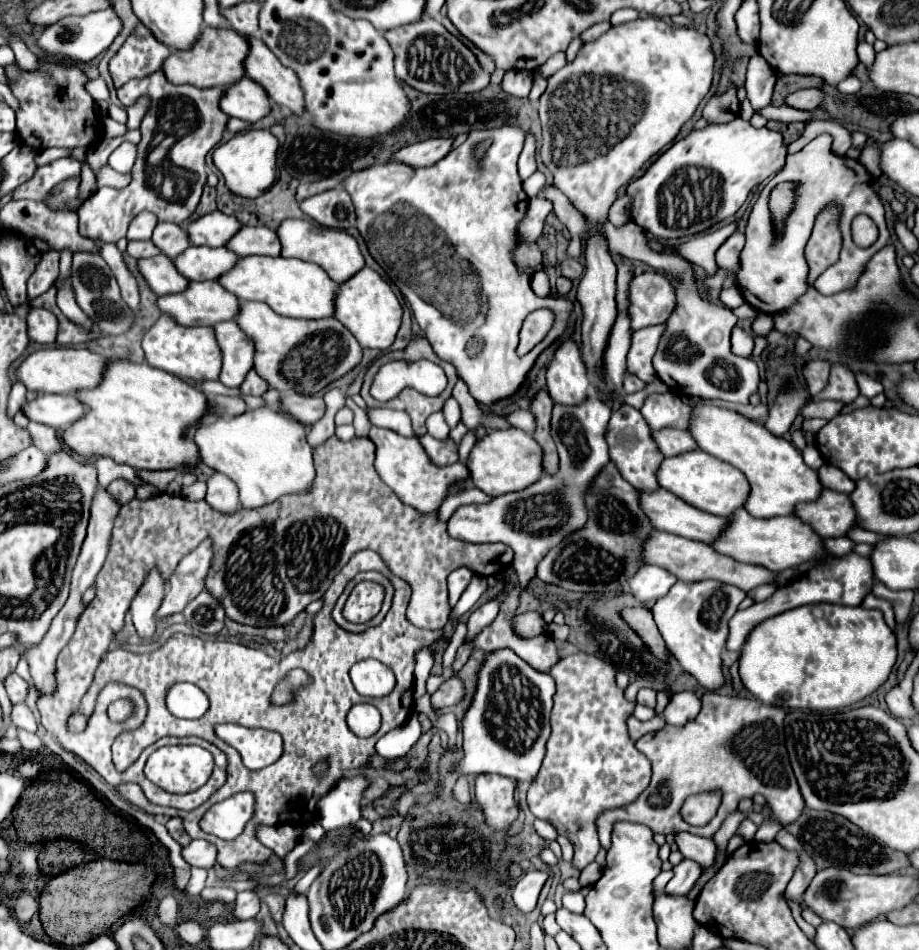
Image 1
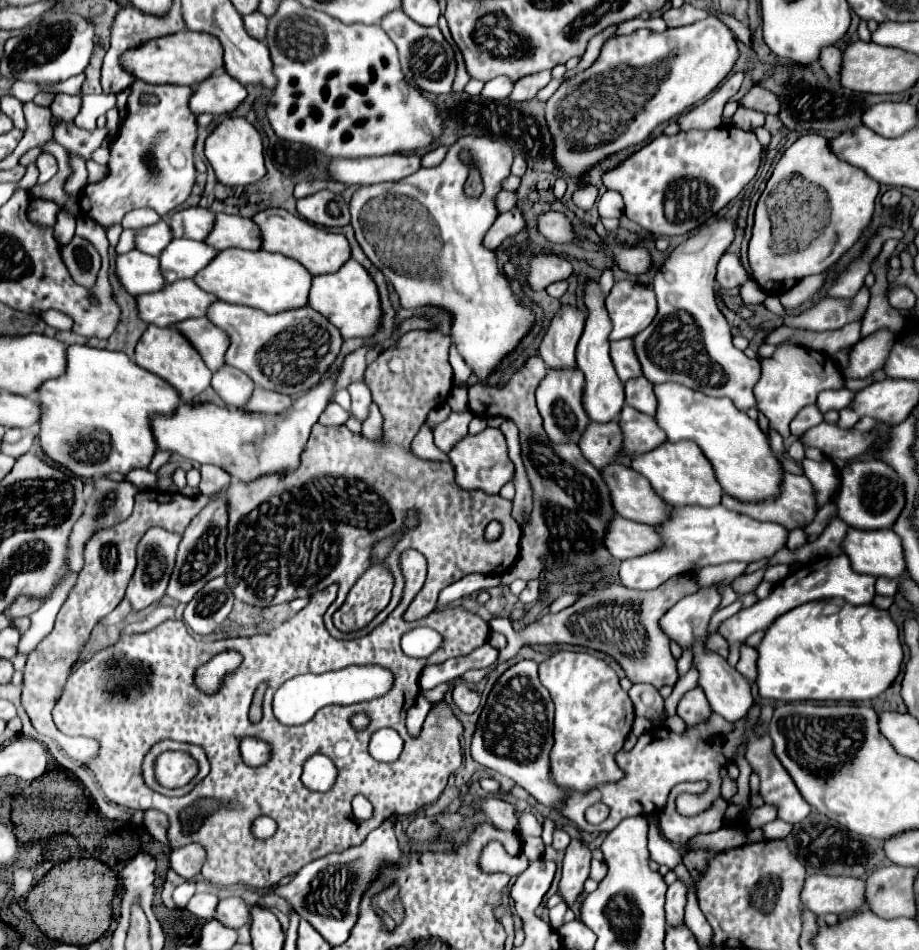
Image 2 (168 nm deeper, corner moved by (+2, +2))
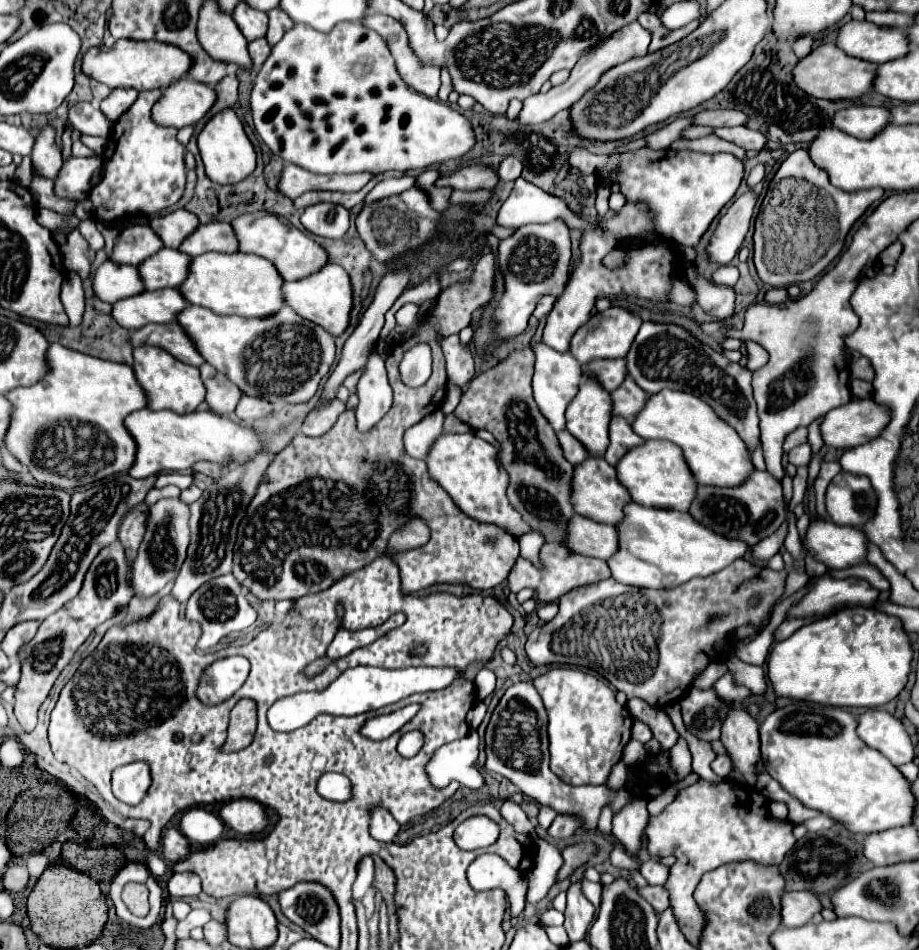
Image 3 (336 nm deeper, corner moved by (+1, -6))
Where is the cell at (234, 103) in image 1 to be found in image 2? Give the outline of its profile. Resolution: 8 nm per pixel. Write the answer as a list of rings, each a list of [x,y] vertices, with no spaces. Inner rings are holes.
[[[222,71],[194,85],[194,93],[190,95],[190,111],[196,115],[198,113],[222,115],[232,111],[244,99],[246,99],[244,85],[234,81],[228,73]]]

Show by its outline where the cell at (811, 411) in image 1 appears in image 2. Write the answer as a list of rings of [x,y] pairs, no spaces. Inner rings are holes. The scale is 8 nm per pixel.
[[[808,405],[808,407],[804,407],[804,409],[792,419],[792,423],[790,423],[790,433],[792,433],[794,437],[800,437],[806,429],[810,429],[810,427],[814,427],[814,425],[818,425],[818,423],[822,423],[822,413],[818,411],[816,405]]]

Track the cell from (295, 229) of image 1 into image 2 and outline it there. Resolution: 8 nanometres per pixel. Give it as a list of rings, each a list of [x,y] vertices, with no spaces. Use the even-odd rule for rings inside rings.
[[[264,209],[258,211],[252,221],[258,225],[260,235],[262,235],[262,245],[260,249],[282,253],[300,265],[306,267],[308,273],[312,275],[324,275],[324,273],[334,273],[340,269],[344,261],[350,259],[350,247],[344,235],[340,233],[328,233],[324,229],[318,229],[316,225],[308,223],[306,219],[300,219],[286,209]]]

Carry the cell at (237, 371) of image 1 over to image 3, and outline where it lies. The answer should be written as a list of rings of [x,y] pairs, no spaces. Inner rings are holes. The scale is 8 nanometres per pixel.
[[[167,323],[167,325],[145,325],[143,329],[133,331],[131,343],[137,345],[159,345],[161,349],[167,349],[173,357],[177,357],[183,363],[201,367],[205,363],[203,355],[199,353],[197,345],[191,341],[191,337],[185,333],[185,329],[179,323]]]

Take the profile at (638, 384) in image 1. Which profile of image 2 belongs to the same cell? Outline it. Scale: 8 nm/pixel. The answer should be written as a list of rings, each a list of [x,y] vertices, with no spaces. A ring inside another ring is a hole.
[[[678,383],[654,385],[654,393],[658,401],[654,415],[656,425],[666,433],[668,441],[670,437],[676,437],[676,441],[694,441],[710,461],[724,493],[754,503],[774,499],[780,493],[782,467],[776,461],[766,435],[760,431],[758,423],[744,411],[738,411],[730,399],[714,399]]]

